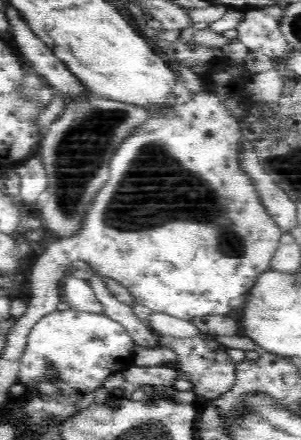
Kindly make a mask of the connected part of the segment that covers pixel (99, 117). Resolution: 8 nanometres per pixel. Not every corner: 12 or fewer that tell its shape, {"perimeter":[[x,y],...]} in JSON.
{"perimeter":[[81,84],[39,148],[41,217],[82,232],[149,110]]}

